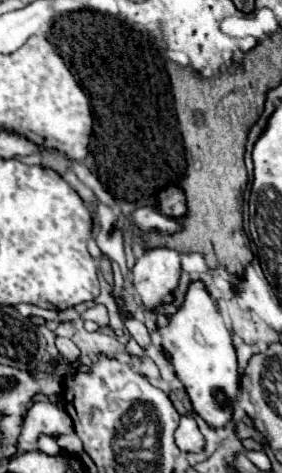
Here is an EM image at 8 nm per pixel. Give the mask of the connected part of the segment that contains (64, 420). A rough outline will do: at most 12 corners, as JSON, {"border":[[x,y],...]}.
{"border":[[35,402],[23,422],[21,440],[37,444],[71,432],[73,422],[53,402]]}

